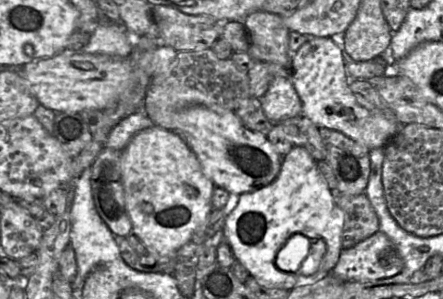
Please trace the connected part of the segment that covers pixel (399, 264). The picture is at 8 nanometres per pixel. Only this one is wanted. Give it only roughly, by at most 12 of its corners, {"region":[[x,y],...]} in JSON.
{"region":[[381,231],[342,249],[332,274],[344,282],[390,278],[403,270]]}

